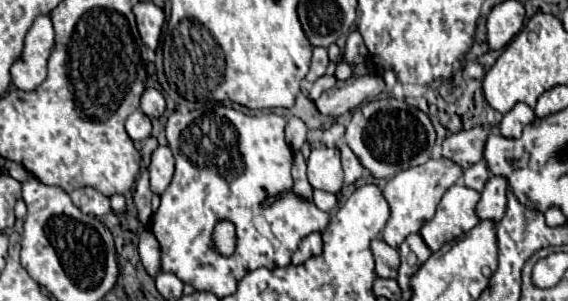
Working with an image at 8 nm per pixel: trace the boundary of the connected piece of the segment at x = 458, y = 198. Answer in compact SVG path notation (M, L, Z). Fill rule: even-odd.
M452 185L444 193L434 219L420 229L420 235L426 241L426 245L432 251L438 251L444 245L446 233L452 235L456 233L458 237L462 233L468 233L472 227L476 227L480 223L480 219L474 213L478 201L480 201L478 191L466 185Z

